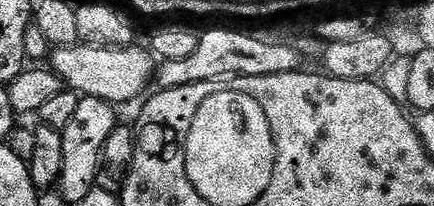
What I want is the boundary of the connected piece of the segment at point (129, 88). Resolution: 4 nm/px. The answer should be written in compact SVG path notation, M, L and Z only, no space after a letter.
M77 44L61 46L50 54L50 68L64 81L65 87L86 98L106 100L113 104L132 102L148 85L153 85L158 69L151 49L130 46L89 46Z

